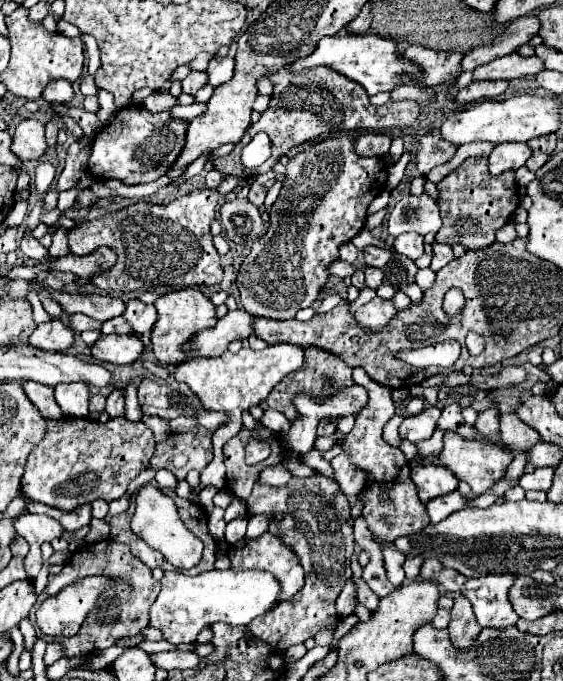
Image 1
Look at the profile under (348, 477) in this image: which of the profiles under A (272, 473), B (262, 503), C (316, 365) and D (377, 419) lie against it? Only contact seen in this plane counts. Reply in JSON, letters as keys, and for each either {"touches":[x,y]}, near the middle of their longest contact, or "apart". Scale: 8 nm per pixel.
{"A":"apart","B":{"touches":[342,491]},"C":"apart","D":{"touches":[357,468]}}

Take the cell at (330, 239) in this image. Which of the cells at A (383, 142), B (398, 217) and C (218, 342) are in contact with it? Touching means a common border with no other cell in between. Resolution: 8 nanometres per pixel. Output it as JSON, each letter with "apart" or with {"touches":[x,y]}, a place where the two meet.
{"A":{"touches":[357,152]},"B":"apart","C":{"touches":[247,312]}}

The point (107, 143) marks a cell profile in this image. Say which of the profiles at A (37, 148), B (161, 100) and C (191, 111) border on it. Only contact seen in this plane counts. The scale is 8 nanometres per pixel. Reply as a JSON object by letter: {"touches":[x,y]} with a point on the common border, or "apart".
{"A":"apart","B":{"touches":[152,112]},"C":{"touches":[176,119]}}

